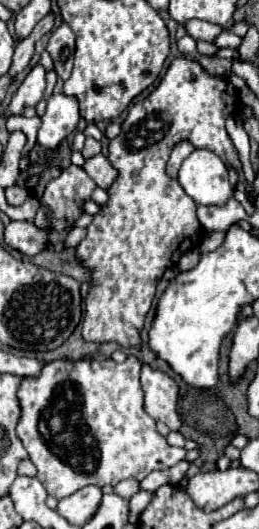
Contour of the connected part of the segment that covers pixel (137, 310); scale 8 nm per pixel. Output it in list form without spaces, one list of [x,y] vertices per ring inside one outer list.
[[[177,57],[169,65],[163,75],[159,87],[147,97],[147,105],[133,105],[123,121],[121,135],[117,135],[109,143],[109,161],[119,171],[119,177],[109,187],[109,201],[103,209],[93,217],[93,223],[87,227],[87,237],[77,247],[77,257],[85,267],[91,269],[93,281],[91,291],[85,299],[85,317],[83,317],[83,339],[105,343],[115,341],[119,345],[139,345],[139,329],[143,327],[145,315],[151,309],[151,301],[155,297],[155,283],[163,275],[163,271],[171,265],[177,265],[179,257],[199,243],[201,223],[195,215],[195,201],[183,191],[183,187],[169,179],[165,173],[167,159],[173,147],[181,141],[189,141],[199,149],[211,149],[221,157],[221,161],[235,171],[241,171],[239,151],[235,149],[225,121],[229,117],[229,101],[231,101],[231,117],[235,117],[237,107],[241,103],[239,89],[229,81],[211,75],[201,67],[199,61],[191,57]]]

